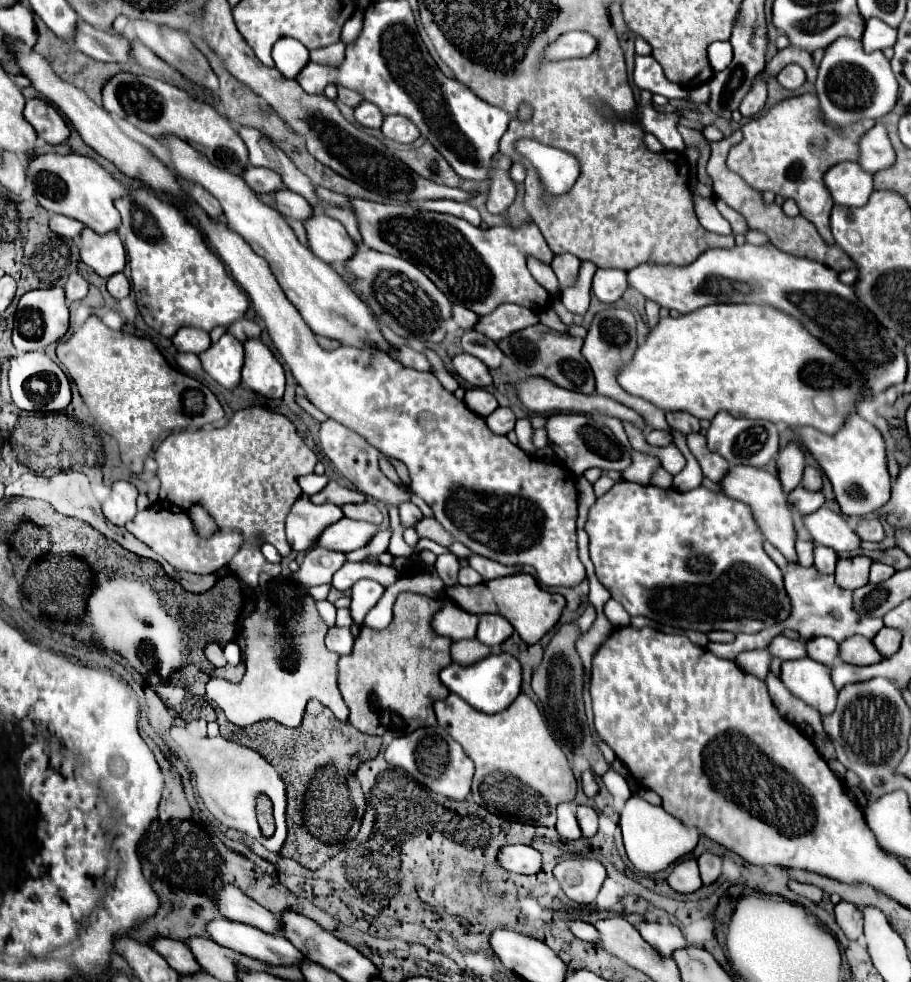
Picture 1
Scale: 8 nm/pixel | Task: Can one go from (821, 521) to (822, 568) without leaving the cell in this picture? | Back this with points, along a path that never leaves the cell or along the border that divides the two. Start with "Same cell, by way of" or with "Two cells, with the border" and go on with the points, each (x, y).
Two cells, with the border (815, 544), (827, 546), (827, 548), (836, 550), (836, 553), (840, 555)

